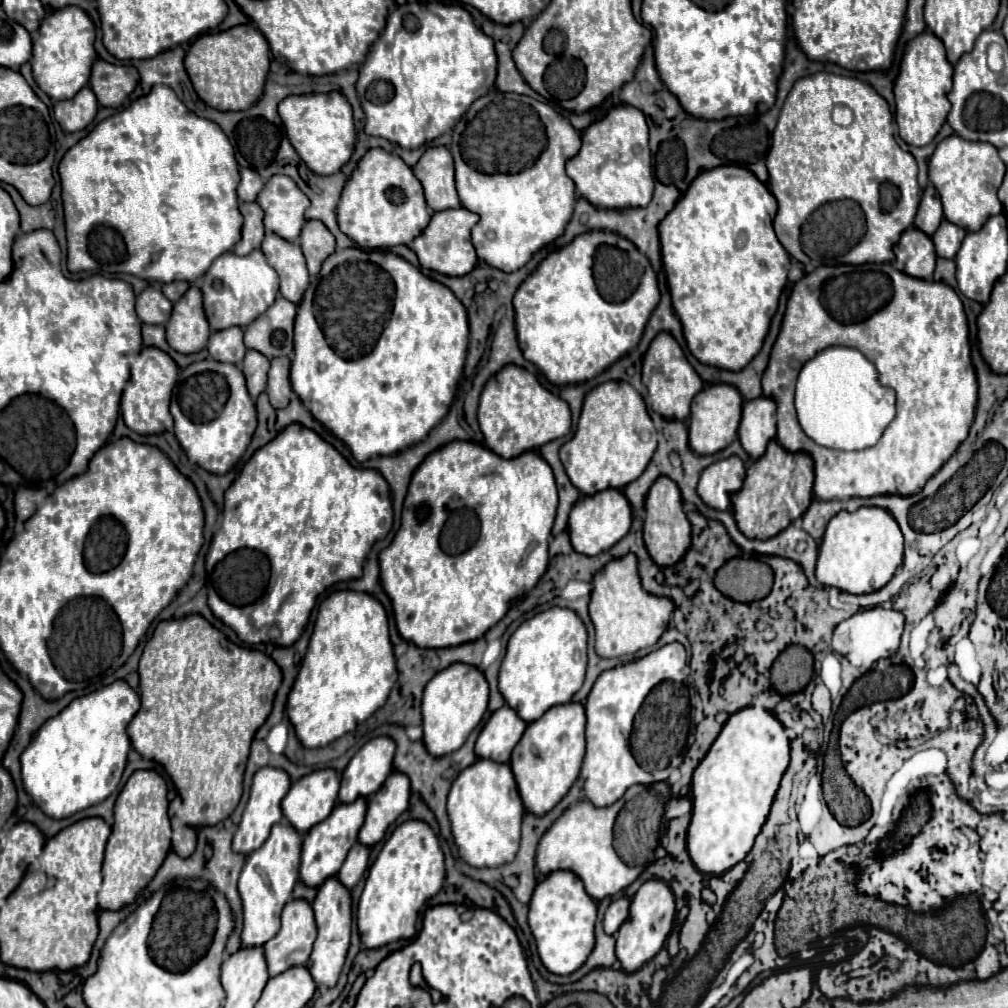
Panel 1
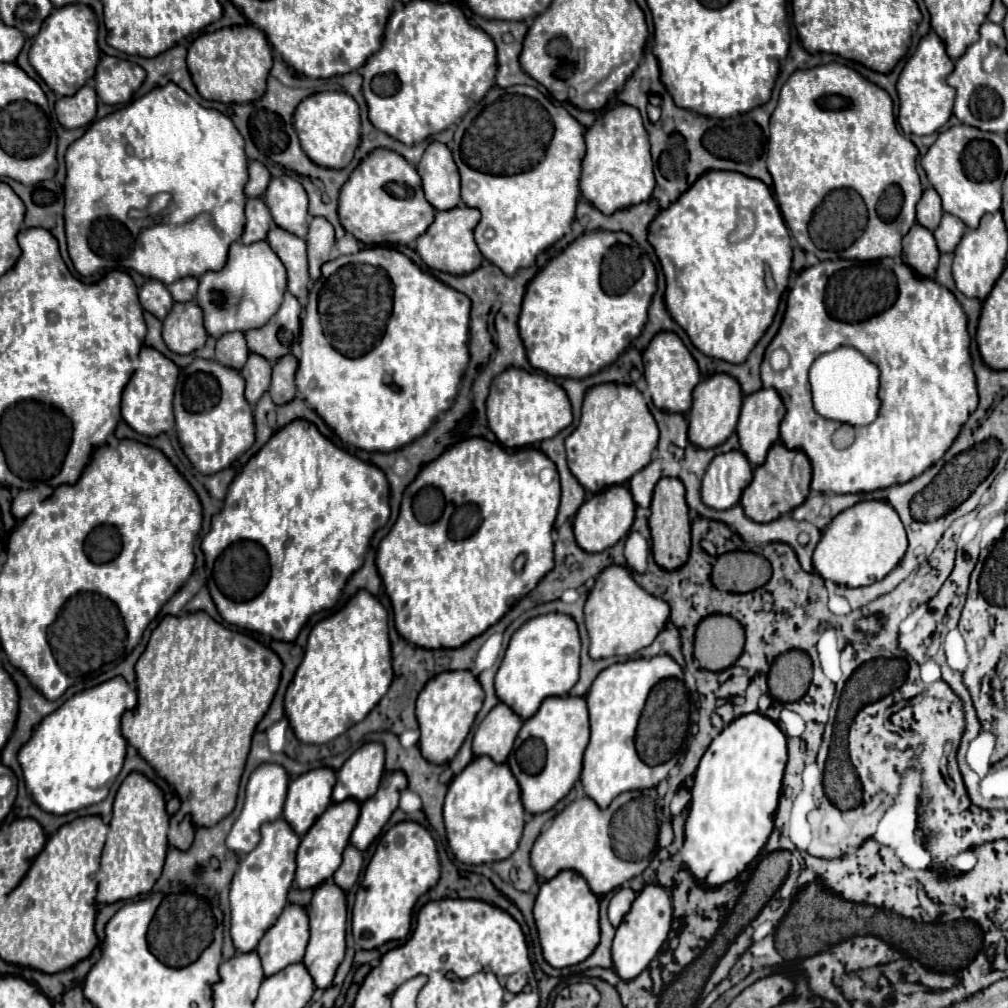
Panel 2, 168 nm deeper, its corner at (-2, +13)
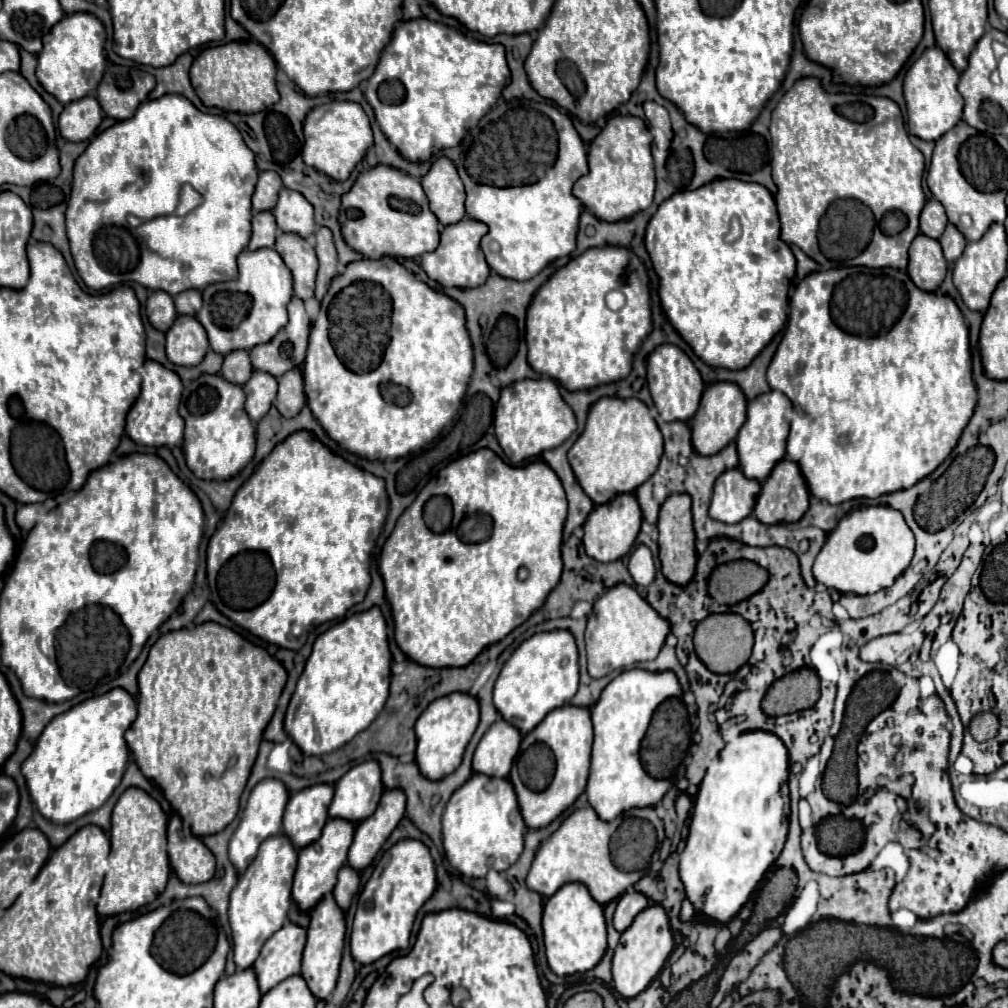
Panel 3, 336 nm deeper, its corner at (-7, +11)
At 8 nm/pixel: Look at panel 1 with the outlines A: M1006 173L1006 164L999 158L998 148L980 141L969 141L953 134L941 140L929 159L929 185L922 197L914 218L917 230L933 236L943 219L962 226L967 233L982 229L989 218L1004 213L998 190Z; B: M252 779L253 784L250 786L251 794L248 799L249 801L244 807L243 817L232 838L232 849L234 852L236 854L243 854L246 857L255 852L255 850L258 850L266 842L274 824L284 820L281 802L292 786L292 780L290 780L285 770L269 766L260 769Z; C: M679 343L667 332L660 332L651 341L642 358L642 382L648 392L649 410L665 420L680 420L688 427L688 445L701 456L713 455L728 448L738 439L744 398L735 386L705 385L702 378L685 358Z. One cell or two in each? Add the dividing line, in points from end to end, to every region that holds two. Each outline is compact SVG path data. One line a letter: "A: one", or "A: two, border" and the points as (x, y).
A: two, border (929, 183), (934, 187), (938, 195), (944, 218)
B: one
C: two, border (705, 386), (690, 401), (689, 415), (686, 423)

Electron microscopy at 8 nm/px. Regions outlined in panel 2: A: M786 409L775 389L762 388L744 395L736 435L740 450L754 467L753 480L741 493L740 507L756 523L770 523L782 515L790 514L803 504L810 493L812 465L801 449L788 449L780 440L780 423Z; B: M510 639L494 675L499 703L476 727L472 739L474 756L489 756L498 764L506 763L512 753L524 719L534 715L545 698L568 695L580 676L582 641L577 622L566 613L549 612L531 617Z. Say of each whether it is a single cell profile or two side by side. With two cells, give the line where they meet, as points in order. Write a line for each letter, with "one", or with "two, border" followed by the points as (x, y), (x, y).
A: two, border (778, 441), (768, 449), (764, 460), (754, 467)
B: two, border (499, 700), (508, 704), (523, 719)

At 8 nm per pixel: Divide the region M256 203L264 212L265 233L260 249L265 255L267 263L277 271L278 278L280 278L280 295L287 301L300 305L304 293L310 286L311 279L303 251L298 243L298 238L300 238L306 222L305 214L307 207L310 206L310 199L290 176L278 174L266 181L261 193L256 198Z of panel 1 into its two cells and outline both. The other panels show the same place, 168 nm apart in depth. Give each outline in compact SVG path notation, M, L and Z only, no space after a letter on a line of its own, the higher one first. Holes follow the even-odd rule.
M273 175L261 189L256 203L264 212L265 231L271 231L289 242L298 241L310 199L290 176Z
M265 231L264 240L260 248L265 255L267 263L277 271L280 278L280 295L287 301L300 305L307 288L310 286L310 274L306 265L303 251L298 241L289 242L271 231Z

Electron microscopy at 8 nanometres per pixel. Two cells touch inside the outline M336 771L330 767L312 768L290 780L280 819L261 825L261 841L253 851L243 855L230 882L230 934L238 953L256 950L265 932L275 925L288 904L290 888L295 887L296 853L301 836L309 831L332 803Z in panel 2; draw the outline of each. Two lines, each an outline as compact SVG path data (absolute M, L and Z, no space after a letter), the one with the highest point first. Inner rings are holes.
M330 767L312 768L290 780L282 816L297 835L305 835L331 805L335 782L336 771Z
M283 816L261 825L260 833L261 841L253 851L240 858L230 882L230 937L238 953L256 950L265 932L275 925L288 904L290 888L295 887L296 853L301 836L293 831Z

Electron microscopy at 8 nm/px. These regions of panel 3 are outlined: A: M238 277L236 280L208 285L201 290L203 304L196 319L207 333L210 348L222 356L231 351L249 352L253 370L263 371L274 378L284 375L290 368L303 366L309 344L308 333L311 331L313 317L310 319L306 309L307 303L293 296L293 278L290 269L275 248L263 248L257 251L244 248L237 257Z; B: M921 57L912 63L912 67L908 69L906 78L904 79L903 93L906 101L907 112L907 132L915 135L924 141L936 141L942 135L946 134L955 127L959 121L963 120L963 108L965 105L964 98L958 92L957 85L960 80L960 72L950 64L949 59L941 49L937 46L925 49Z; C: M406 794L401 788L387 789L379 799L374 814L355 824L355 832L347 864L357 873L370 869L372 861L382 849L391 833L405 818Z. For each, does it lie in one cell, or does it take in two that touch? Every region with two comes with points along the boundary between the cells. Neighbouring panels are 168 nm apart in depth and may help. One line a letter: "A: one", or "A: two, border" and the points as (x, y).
A: two, border (293, 296), (286, 306), (288, 319), (281, 331), (267, 342), (256, 345), (248, 351)
B: one
C: one

